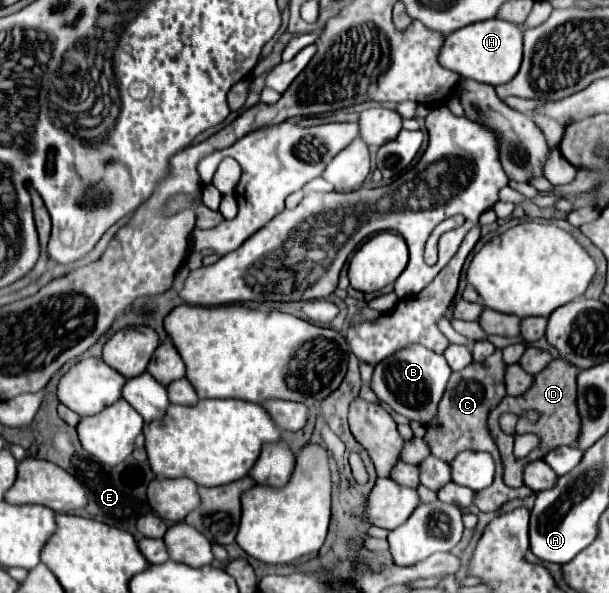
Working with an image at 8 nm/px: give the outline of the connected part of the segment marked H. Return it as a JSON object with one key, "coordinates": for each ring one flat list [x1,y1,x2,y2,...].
{"coordinates":[[489,19,489,21,477,21,473,25,467,25,447,35,439,53,439,63,445,69,457,71,465,79,473,79,497,87,501,83,511,81,517,75,521,57,523,57,521,27,503,19]]}

